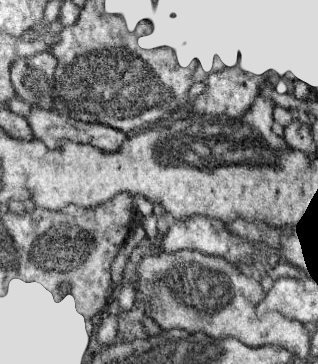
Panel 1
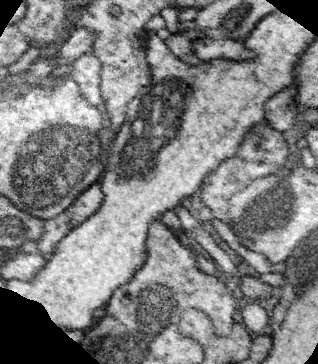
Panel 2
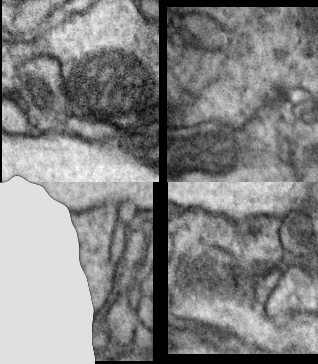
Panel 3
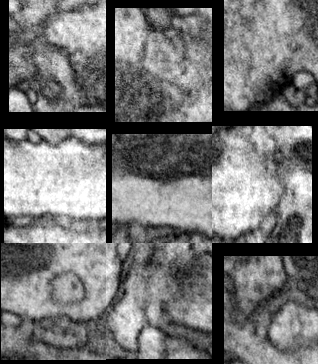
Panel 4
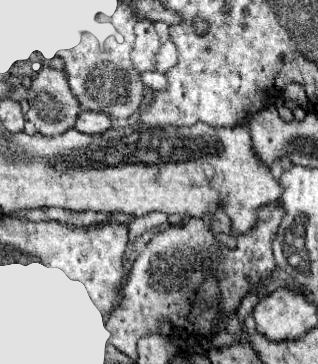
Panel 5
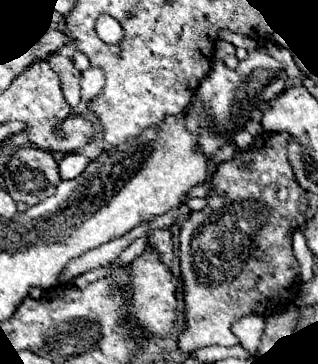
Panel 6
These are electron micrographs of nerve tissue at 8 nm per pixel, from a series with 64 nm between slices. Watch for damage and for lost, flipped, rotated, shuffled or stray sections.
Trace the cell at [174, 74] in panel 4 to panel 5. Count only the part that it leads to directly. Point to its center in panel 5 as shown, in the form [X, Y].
[143, 55]

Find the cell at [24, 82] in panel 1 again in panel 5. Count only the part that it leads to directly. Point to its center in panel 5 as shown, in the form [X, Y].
[52, 107]

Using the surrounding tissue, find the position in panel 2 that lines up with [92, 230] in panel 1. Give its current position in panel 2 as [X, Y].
[159, 264]

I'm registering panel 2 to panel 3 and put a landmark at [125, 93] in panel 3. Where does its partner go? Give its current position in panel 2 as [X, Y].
[66, 159]

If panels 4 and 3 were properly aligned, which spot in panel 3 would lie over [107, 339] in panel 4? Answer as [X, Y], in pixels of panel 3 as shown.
[100, 341]

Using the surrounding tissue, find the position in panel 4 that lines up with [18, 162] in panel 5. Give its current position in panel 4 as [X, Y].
[21, 169]

